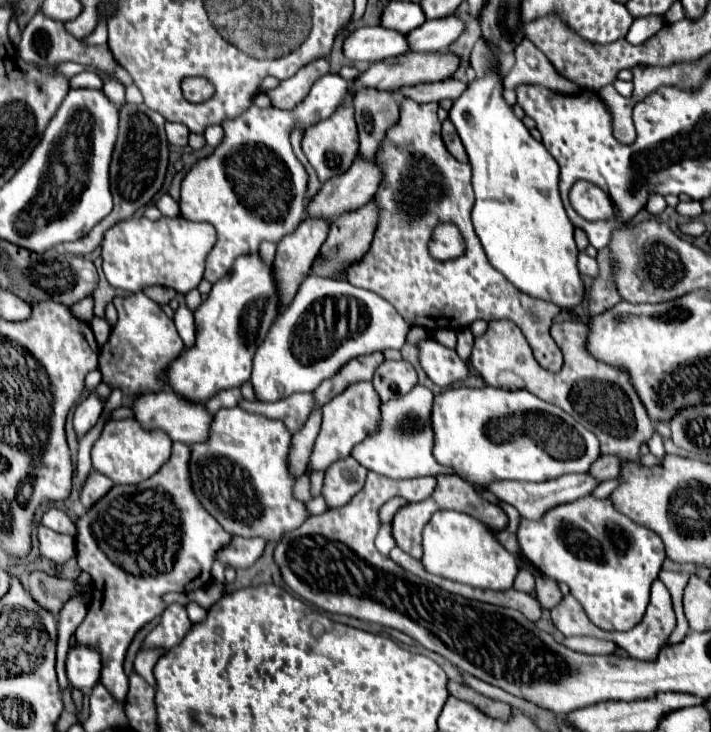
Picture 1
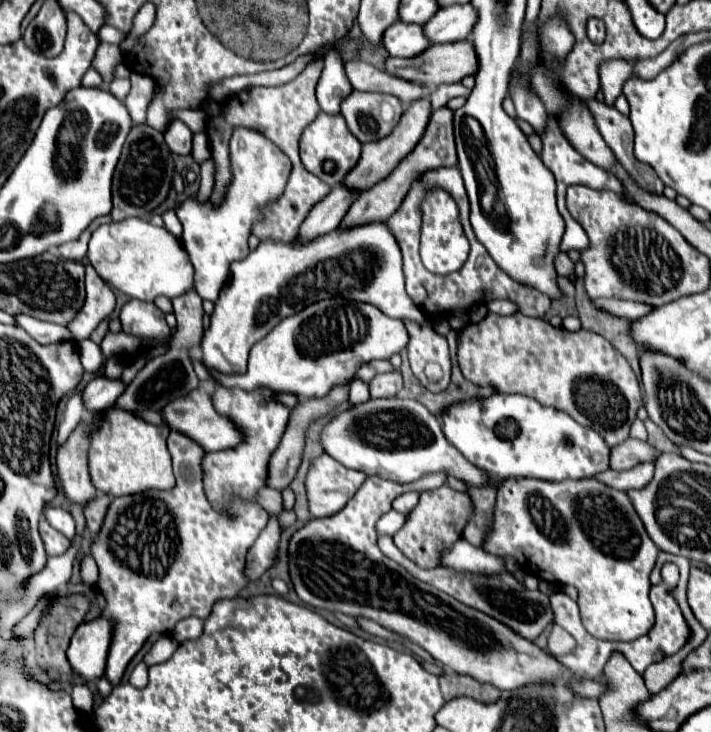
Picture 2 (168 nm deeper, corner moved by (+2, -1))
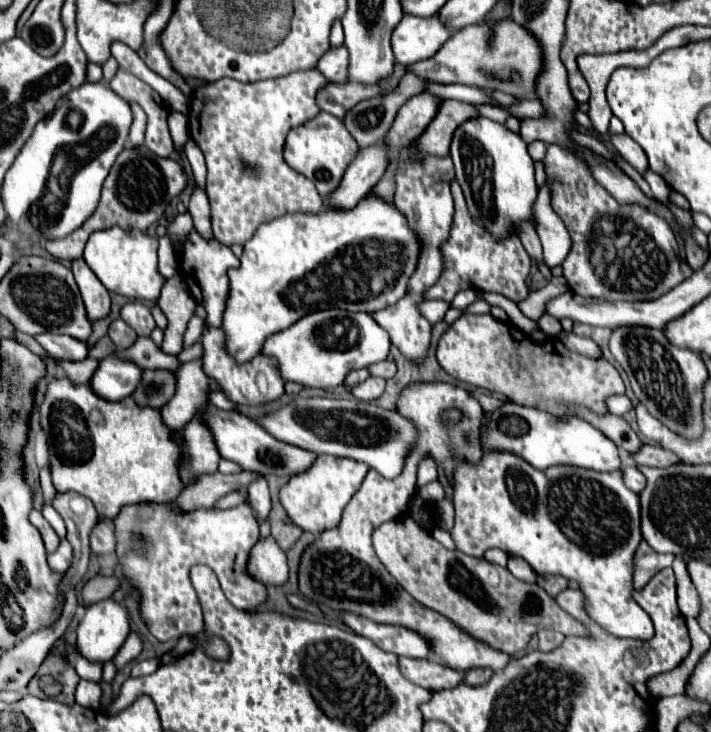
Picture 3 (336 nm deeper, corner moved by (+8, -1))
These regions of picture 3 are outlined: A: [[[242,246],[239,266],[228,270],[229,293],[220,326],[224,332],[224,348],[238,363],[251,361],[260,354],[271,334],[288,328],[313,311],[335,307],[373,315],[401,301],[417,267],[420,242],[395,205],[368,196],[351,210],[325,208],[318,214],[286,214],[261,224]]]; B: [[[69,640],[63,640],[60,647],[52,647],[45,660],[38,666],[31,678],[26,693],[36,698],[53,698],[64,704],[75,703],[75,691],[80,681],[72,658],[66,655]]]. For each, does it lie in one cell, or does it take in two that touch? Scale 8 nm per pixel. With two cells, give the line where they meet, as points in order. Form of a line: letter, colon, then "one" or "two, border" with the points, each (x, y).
A: one
B: one

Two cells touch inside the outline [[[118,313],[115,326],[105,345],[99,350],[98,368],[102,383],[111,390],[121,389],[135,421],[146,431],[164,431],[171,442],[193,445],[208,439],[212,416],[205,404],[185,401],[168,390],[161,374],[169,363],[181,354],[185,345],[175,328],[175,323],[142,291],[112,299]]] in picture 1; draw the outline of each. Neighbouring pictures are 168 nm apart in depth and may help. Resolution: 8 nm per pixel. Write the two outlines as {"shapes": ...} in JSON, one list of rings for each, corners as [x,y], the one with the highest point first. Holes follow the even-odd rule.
{"shapes":[[[[142,291],[115,296],[112,302],[118,318],[107,342],[99,350],[98,368],[102,383],[111,390],[121,389],[127,402],[141,394],[166,390],[161,374],[185,348],[174,321],[164,313],[162,306],[158,306]]],[[[171,390],[158,393],[145,393],[130,399],[127,406],[131,408],[135,421],[146,431],[164,431],[171,442],[193,445],[208,439],[209,426],[212,416],[208,413],[205,404],[195,404],[185,401]]]]}

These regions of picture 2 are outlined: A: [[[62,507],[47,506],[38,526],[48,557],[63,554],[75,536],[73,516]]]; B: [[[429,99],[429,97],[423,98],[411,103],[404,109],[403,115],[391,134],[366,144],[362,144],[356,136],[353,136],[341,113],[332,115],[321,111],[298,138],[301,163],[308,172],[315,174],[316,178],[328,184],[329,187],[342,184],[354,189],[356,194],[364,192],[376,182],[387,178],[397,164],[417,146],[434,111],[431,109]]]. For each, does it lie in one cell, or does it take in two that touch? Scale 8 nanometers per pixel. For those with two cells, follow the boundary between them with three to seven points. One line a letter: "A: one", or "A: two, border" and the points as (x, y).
A: two, border (43, 517), (57, 529), (70, 538)
B: two, border (362, 144), (358, 162), (346, 174), (342, 183)

